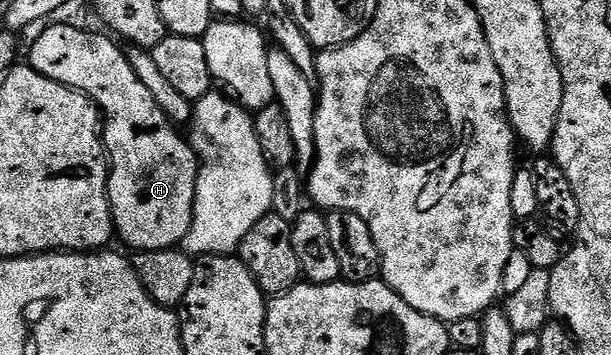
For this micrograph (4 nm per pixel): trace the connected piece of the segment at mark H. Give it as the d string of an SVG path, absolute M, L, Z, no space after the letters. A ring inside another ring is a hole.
M45 25L40 35L32 42L32 47L28 50L27 65L31 66L42 76L46 76L50 80L54 80L63 86L69 86L72 90L79 90L80 93L92 99L93 103L98 107L102 118L102 137L106 147L106 157L110 163L108 172L108 202L112 205L112 220L114 223L115 233L128 246L133 246L133 251L141 250L170 250L179 247L184 241L186 232L190 232L190 224L192 223L192 213L194 212L194 200L196 199L196 177L200 174L200 163L196 156L196 151L192 149L191 141L187 137L184 138L179 129L172 125L172 121L162 112L162 108L158 108L158 104L154 100L154 96L150 96L150 91L146 89L146 84L142 84L142 80L138 80L138 76L134 76L134 68L128 63L128 55L122 49L119 50L115 46L117 43L113 41L107 33L91 34L88 30L79 30L76 26L48 26Z

